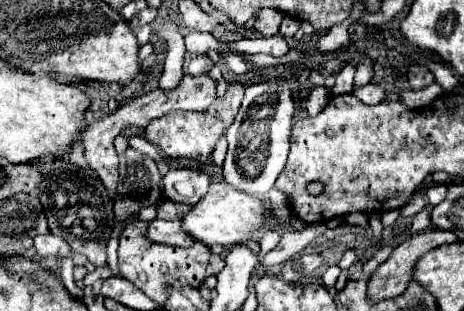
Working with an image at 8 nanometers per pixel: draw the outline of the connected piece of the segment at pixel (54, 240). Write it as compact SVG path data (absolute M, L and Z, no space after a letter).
M37 235L33 239L35 243L35 251L39 257L45 255L55 255L55 257L69 257L71 255L71 247L57 235Z

